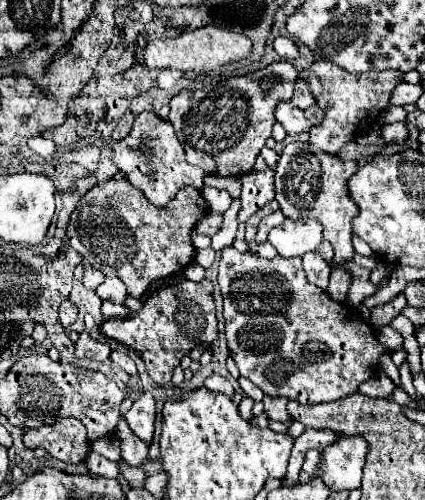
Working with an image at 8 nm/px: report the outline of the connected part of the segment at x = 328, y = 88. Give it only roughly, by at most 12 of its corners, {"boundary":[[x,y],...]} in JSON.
{"boundary":[[315,61],[307,83],[325,117],[315,147],[337,153],[389,107],[403,73],[353,75]]}

